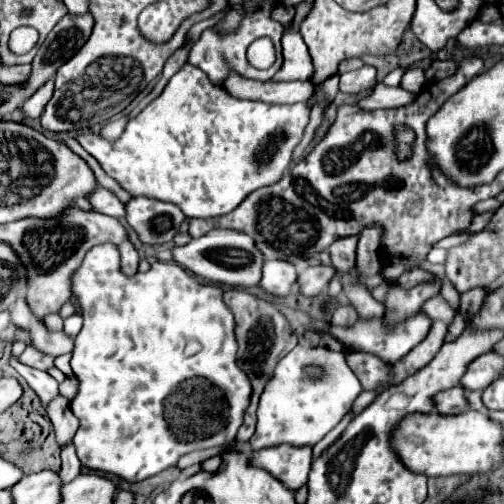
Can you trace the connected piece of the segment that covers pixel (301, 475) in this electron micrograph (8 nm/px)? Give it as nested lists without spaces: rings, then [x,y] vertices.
[[[281,444],[281,446],[271,446],[271,448],[255,450],[251,456],[255,456],[259,468],[263,468],[263,470],[271,472],[273,476],[277,476],[291,490],[299,490],[307,482],[307,474],[309,474],[309,468],[311,468],[311,446]]]

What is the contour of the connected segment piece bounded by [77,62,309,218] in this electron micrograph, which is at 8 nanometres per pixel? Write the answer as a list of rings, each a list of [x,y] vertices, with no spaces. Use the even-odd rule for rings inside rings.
[[[189,62],[167,82],[165,90],[127,122],[119,140],[107,142],[97,134],[79,134],[79,144],[115,178],[131,196],[147,196],[171,202],[187,218],[217,218],[235,210],[251,192],[275,184],[291,162],[295,146],[309,124],[309,104],[265,104],[233,98],[223,86],[205,78],[205,72]]]

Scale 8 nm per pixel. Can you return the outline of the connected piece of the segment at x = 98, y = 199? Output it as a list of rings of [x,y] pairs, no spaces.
[[[95,186],[95,190],[89,192],[85,198],[91,204],[93,212],[101,212],[101,214],[107,214],[113,218],[125,216],[125,204],[121,204],[113,192],[109,192],[101,186]]]

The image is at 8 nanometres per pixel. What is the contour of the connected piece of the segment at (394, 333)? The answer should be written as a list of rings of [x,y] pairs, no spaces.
[[[417,314],[409,320],[405,320],[403,324],[390,325],[387,324],[382,318],[375,320],[357,320],[351,327],[347,328],[331,328],[331,336],[335,336],[337,340],[341,340],[347,348],[355,348],[356,351],[374,353],[381,360],[385,360],[385,364],[395,364],[399,358],[403,358],[405,354],[409,354],[415,346],[419,346],[429,330],[431,330],[433,320],[427,314]]]

